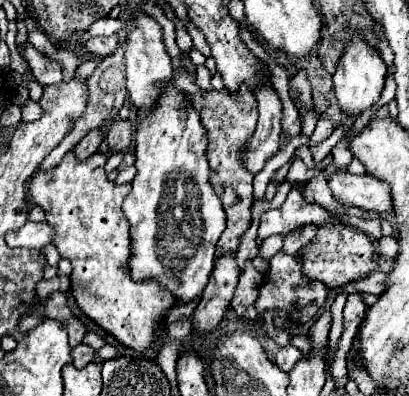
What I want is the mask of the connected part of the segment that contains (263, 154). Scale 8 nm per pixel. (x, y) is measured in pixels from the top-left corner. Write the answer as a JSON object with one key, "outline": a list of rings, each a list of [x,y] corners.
{"outline":[[[256,86],[254,90],[258,100],[258,128],[244,150],[244,162],[254,174],[260,172],[268,158],[278,152],[278,136],[282,132],[282,102],[274,86]]]}

